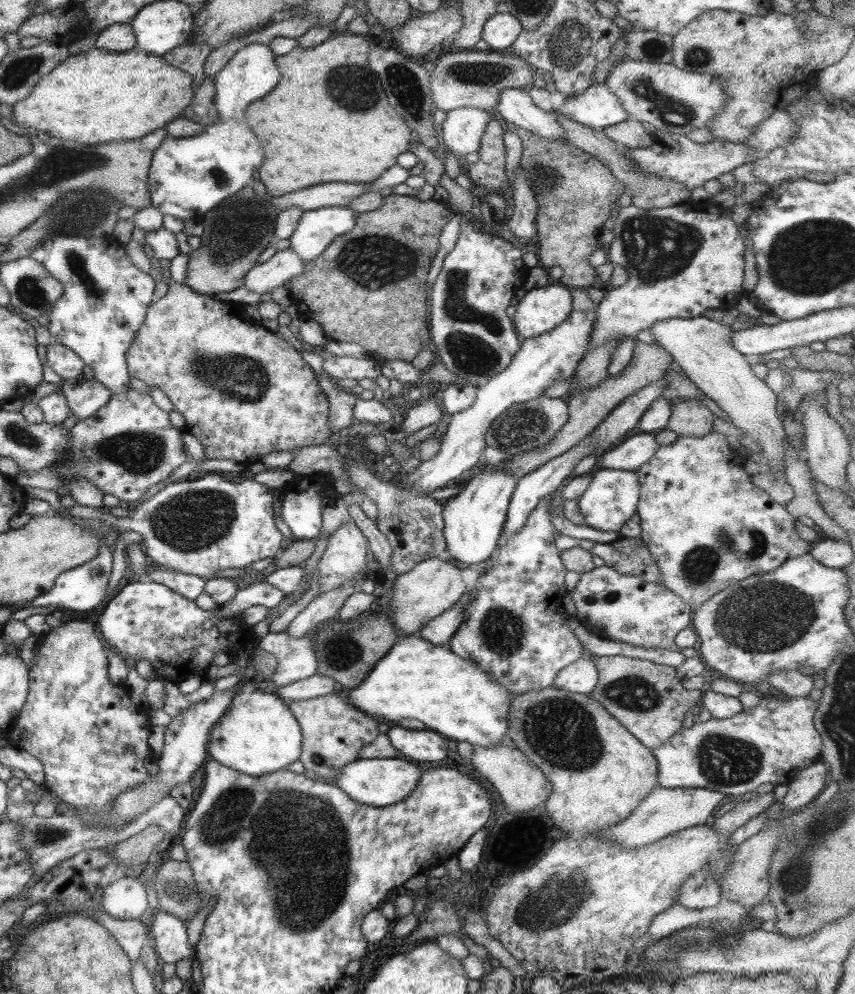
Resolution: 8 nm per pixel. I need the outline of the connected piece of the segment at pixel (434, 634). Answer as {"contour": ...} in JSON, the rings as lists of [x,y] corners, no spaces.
{"contour":[[[464,595],[460,602],[453,604],[452,608],[448,608],[440,616],[424,625],[419,630],[420,636],[434,644],[444,645],[443,642],[448,640],[453,635],[453,632],[456,632],[461,621],[464,620],[464,601],[466,599],[468,599],[468,596]]]}

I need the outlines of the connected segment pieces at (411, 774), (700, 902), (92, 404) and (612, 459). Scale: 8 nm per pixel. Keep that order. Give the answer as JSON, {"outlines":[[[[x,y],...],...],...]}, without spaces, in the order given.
{"outlines":[[[[359,758],[345,764],[334,782],[355,802],[385,808],[408,799],[419,785],[423,771],[424,767],[406,758]]],[[[710,867],[694,873],[682,885],[675,904],[690,910],[712,908],[721,899],[720,881],[714,879]]],[[[77,379],[63,381],[61,392],[68,402],[68,410],[79,420],[92,416],[92,413],[105,406],[113,396],[98,380]]],[[[638,433],[633,435],[621,445],[601,455],[602,469],[634,471],[640,469],[646,462],[652,459],[660,448],[655,434]]]]}

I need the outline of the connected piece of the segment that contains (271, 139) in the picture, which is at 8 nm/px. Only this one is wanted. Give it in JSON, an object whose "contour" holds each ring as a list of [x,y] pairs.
{"contour":[[[350,31],[334,32],[333,35],[325,40],[322,44],[312,48],[302,48],[300,45],[296,45],[288,54],[284,56],[275,57],[275,63],[280,71],[280,78],[278,84],[272,89],[270,94],[266,94],[264,98],[252,102],[252,106],[248,106],[244,110],[244,126],[250,128],[258,140],[260,140],[260,146],[264,148],[264,162],[258,170],[264,186],[266,186],[267,194],[269,196],[280,197],[290,194],[291,192],[298,192],[298,190],[304,190],[308,186],[316,186],[316,184],[322,184],[322,182],[370,182],[372,183],[380,175],[388,170],[391,166],[395,166],[396,158],[399,154],[408,151],[408,143],[410,142],[410,136],[412,136],[412,129],[402,121],[402,117],[396,114],[396,111],[388,104],[386,93],[381,85],[379,76],[372,70],[369,63],[370,48],[374,45],[370,44],[370,40],[366,35],[359,35]]]}

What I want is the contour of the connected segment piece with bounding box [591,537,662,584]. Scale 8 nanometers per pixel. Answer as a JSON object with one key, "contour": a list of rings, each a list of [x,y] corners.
{"contour":[[[620,537],[608,544],[596,543],[591,553],[600,556],[608,568],[620,574],[639,576],[646,582],[662,584],[660,569],[641,537]]]}

